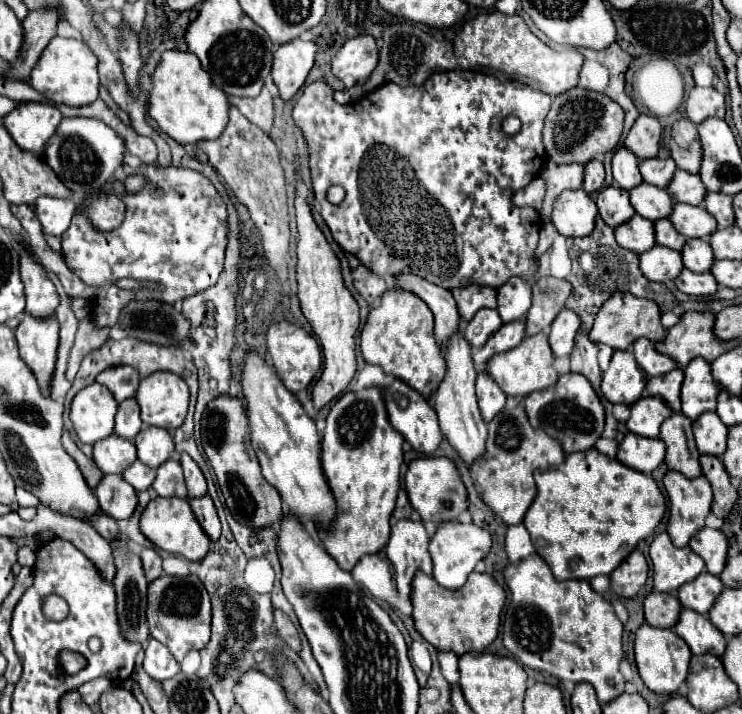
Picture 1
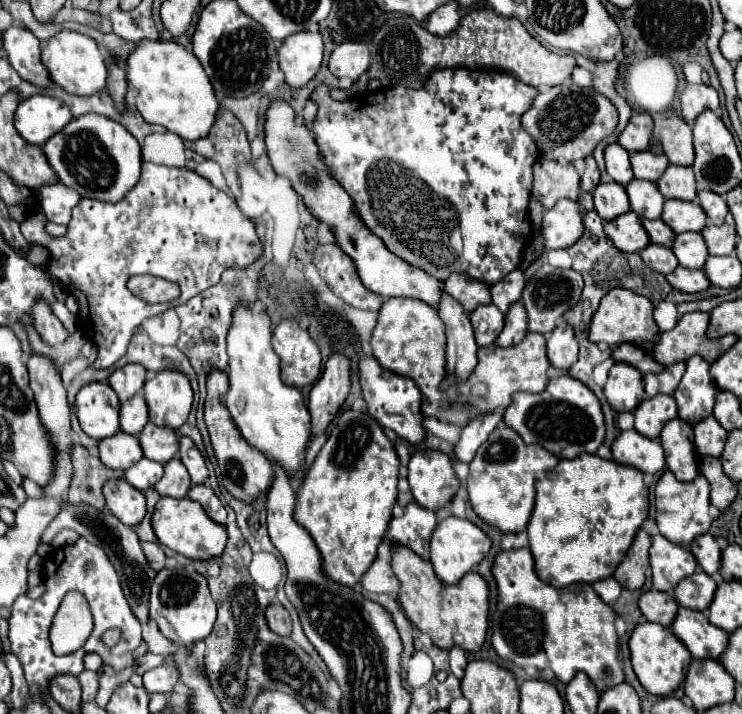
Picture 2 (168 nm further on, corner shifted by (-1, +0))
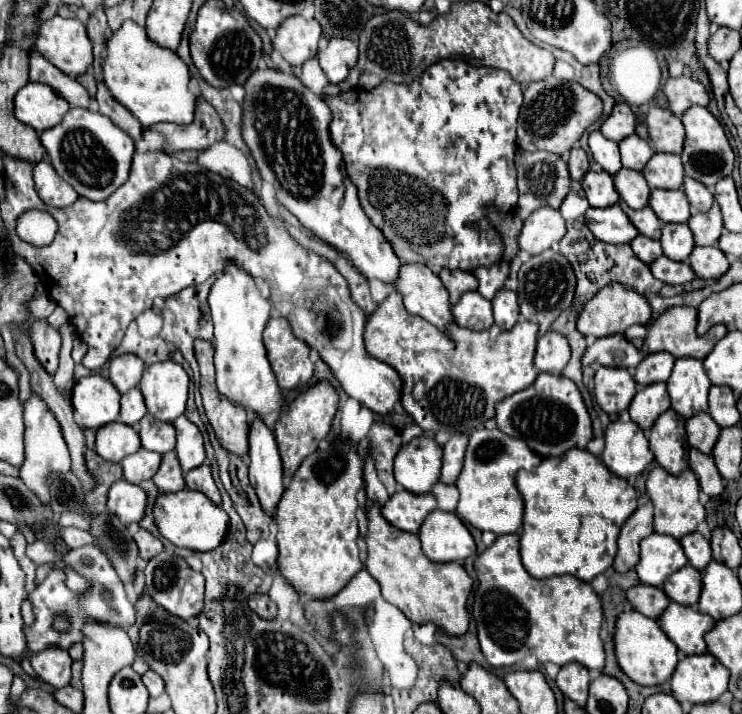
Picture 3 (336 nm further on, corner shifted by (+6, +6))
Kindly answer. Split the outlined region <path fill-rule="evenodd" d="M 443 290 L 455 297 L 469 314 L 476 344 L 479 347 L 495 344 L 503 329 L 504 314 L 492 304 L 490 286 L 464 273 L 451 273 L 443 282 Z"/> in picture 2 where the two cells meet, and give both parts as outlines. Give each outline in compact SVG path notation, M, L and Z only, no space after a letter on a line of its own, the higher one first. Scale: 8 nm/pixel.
M451 273L443 282L443 290L455 297L467 314L472 314L478 305L492 304L490 286L483 281L472 280L472 277L464 273Z
M493 304L478 305L469 314L476 344L479 347L495 344L503 329L504 314Z

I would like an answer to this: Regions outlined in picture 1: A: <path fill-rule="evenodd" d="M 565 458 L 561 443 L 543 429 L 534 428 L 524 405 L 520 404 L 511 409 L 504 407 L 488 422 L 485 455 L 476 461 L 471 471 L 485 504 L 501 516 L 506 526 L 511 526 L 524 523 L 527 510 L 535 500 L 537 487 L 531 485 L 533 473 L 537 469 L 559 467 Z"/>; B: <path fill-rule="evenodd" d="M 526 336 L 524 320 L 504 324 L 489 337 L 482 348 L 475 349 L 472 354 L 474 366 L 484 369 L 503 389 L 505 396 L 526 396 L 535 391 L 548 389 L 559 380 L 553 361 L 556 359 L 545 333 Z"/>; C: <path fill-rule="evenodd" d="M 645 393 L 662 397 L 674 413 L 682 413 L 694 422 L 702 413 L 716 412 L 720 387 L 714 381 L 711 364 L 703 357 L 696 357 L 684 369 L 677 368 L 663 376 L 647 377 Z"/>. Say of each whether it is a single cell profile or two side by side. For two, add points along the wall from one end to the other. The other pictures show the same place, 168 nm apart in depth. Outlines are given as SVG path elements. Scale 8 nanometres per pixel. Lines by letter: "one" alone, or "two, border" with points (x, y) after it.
A: one
B: two, border (526, 336), (513, 348), (495, 354), (483, 368)
C: two, border (683, 369), (680, 387), (681, 412)

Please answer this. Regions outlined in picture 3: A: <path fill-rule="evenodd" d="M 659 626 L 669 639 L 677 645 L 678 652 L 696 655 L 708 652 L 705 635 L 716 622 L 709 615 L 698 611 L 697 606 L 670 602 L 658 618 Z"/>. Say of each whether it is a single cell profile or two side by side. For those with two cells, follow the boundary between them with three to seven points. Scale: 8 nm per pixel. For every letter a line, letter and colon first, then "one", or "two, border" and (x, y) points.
A: one

